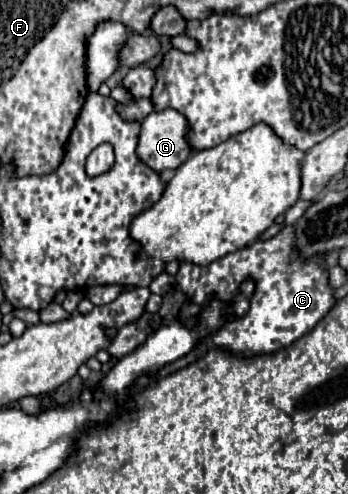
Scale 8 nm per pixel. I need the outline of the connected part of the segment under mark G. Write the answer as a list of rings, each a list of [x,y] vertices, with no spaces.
[[[174,109],[150,113],[142,121],[136,153],[156,173],[176,169],[190,155],[186,131],[188,125],[182,113]]]

